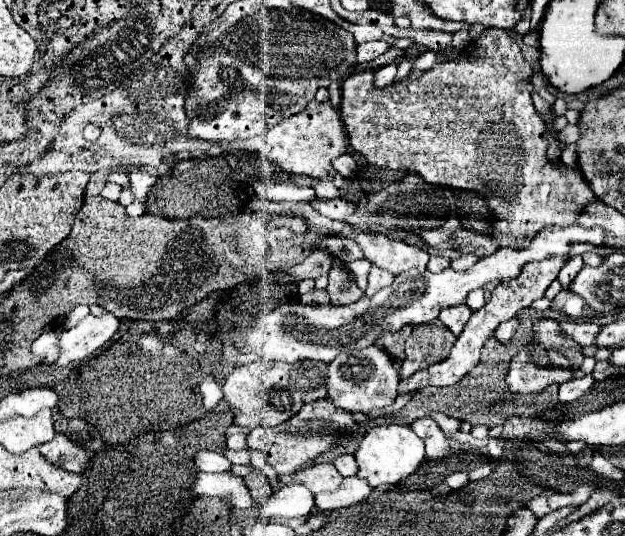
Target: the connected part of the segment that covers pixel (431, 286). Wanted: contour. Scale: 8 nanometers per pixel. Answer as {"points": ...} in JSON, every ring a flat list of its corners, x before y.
{"points":[[573,224,573,226,547,226,543,228,541,232,537,232,531,240,529,240,529,246,525,248,511,248,511,246,505,246,505,248,499,248,497,252,489,254,489,256,483,256,479,258,479,262,465,270,465,272,455,272,453,268,445,268,443,272,429,272,429,270,423,270,419,272,417,268,409,270,409,272,401,272,395,276,395,282,383,290,379,290,373,298,367,298,363,296,361,300,353,302,353,304,345,304,345,306,333,306,333,304,327,304,327,306,305,306,301,302,291,302,291,304,279,304,275,310,269,310,269,312,261,312,255,320,255,328,253,328,253,352,259,354,261,358,269,358,269,360,275,360,275,362,299,362,299,360,323,360,323,362,331,362,335,360,341,352,351,352,351,350,357,350,357,348,365,348,365,346,371,346,379,334,383,330,401,330,405,324,425,324,433,318,439,316,441,310,449,308,449,306,461,306,465,304,467,300,467,294,471,290,477,290,477,288,483,288,487,284,501,284,501,282,509,282,513,278,519,276,521,268,533,260,545,260,549,256,565,256,569,252,569,248,573,244,591,244,593,248,597,250,603,250,605,248,605,232,601,232,601,228,581,228,579,224]]}

